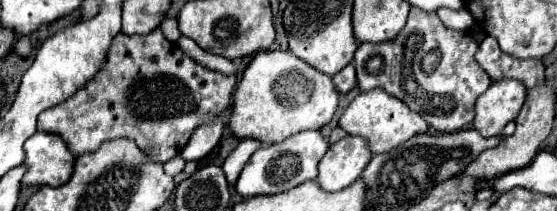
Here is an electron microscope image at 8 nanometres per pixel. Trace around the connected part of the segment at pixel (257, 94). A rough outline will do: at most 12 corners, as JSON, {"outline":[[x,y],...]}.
{"outline":[[260,51],[236,87],[230,129],[278,143],[336,113],[332,77]]}

